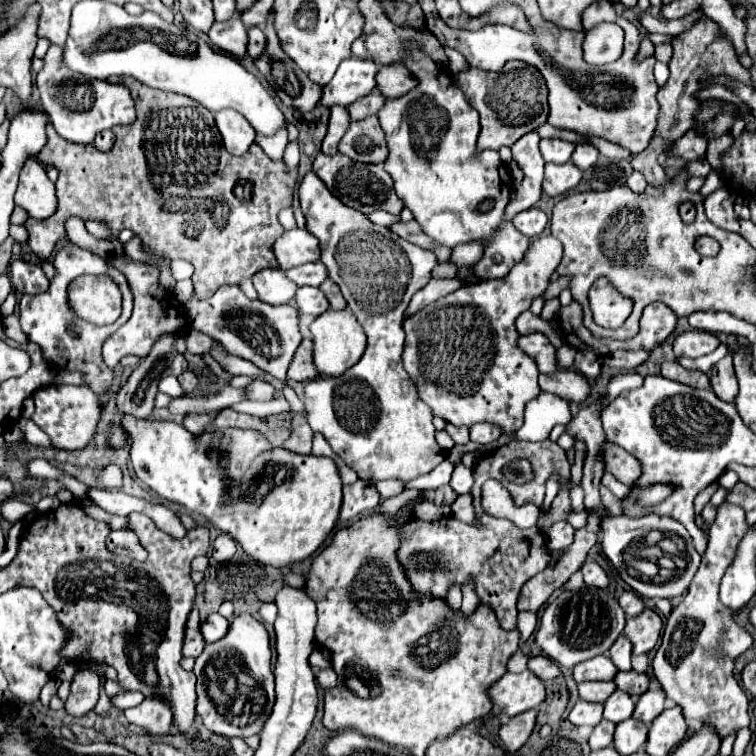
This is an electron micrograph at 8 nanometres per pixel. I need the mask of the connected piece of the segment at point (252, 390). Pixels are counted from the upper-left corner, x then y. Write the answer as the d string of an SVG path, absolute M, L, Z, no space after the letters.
M252 380L250 384L244 386L244 392L248 400L272 400L274 388L262 380Z

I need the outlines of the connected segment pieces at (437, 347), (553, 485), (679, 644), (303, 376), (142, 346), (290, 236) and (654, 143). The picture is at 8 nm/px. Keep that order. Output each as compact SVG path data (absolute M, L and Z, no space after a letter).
M542 236L534 240L524 254L522 262L518 262L510 274L500 280L482 280L480 284L472 284L468 288L460 288L426 308L422 308L412 318L404 320L406 344L402 354L404 370L410 374L418 388L418 396L426 402L434 416L442 416L450 424L456 426L472 426L474 422L492 422L502 428L502 432L514 432L522 426L524 406L530 398L540 394L538 388L538 368L530 356L522 354L518 346L518 330L514 320L520 312L528 310L532 298L536 294L544 294L552 272L556 270L562 258L562 244L552 236Z
M550 480L550 482L546 484L546 492L541 511L549 508L554 498L556 497L556 494L558 494L558 490L560 490L560 488L558 488L558 482L556 482L556 480Z
M720 504L716 520L708 532L708 548L702 556L702 564L694 582L690 584L684 600L670 612L662 644L654 656L654 676L662 684L662 690L680 708L684 718L698 718L718 728L718 734L728 736L748 726L748 698L732 676L734 658L744 654L752 646L752 636L730 618L730 610L720 602L718 588L722 574L734 558L734 546L746 532L744 510L734 504Z
M306 336L288 366L288 378L296 380L296 382L306 382L316 376L318 376L318 372L312 364L312 338Z
M114 260L112 266L118 268L120 272L124 272L124 276L128 280L128 286L130 286L130 290L134 294L134 312L132 312L128 324L124 324L120 330L116 330L106 340L106 346L102 348L102 356L104 356L104 362L106 362L108 368L114 368L118 364L118 360L122 356L128 356L128 354L144 358L150 352L150 346L152 346L152 342L156 338L160 338L166 332L176 334L186 326L186 318L182 314L182 308L172 308L172 310L162 308L162 304L170 304L172 298L170 296L166 298L166 292L160 290L160 286L158 286L158 270L152 270L152 268L142 266L142 264L134 264L130 260Z
M294 228L284 232L274 242L272 250L282 270L288 270L292 266L300 266L306 262L314 262L318 260L318 254L320 254L318 240L304 228Z
M704 16L694 28L690 28L688 32L680 34L674 42L674 56L670 62L670 78L664 84L664 88L660 88L658 92L658 104L660 104L660 114L658 114L658 128L654 132L654 138L650 140L650 146L640 152L640 154L632 154L630 156L630 164L634 170L640 170L648 184L662 184L666 180L664 168L658 164L658 156L664 152L668 142L674 142L678 138L682 138L690 128L692 128L692 118L696 114L698 108L698 100L694 98L694 92L702 88L702 84L698 82L702 76L714 76L714 74L728 74L736 80L740 80L745 85L750 84L750 72L748 68L742 68L742 64L738 62L738 56L734 52L734 44L730 38L726 38L720 30L720 26L710 20L708 16Z

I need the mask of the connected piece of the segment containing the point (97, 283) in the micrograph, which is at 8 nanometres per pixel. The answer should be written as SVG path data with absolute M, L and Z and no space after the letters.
M80 276L68 286L68 304L78 318L106 326L118 320L122 296L118 286L107 276Z

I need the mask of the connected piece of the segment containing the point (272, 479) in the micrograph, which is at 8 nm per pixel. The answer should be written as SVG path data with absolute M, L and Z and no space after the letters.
M136 416L122 418L124 428L132 428L132 450L130 460L136 476L148 484L158 496L182 504L186 508L194 508L196 512L206 514L206 510L220 510L228 514L216 520L222 532L230 534L240 546L260 564L268 564L274 568L286 568L294 562L306 560L312 552L320 548L320 544L328 538L330 530L336 524L338 510L342 504L342 478L338 474L338 466L332 458L314 456L314 454L296 454L286 448L274 448L264 434L258 430L240 430L226 428L216 432L204 432L200 436L192 436L192 442L186 442L186 428L174 422L146 422Z

